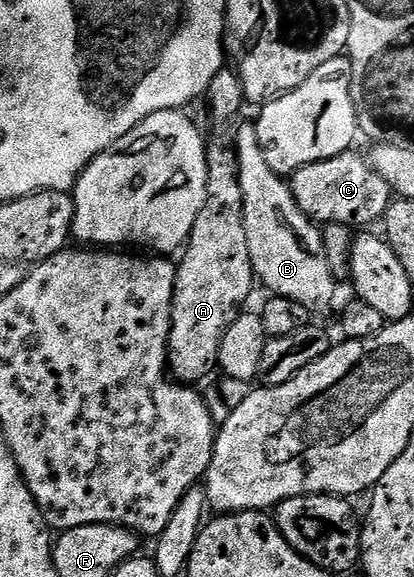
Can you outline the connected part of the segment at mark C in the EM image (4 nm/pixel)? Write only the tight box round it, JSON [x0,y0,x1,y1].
[289,151,395,231]

